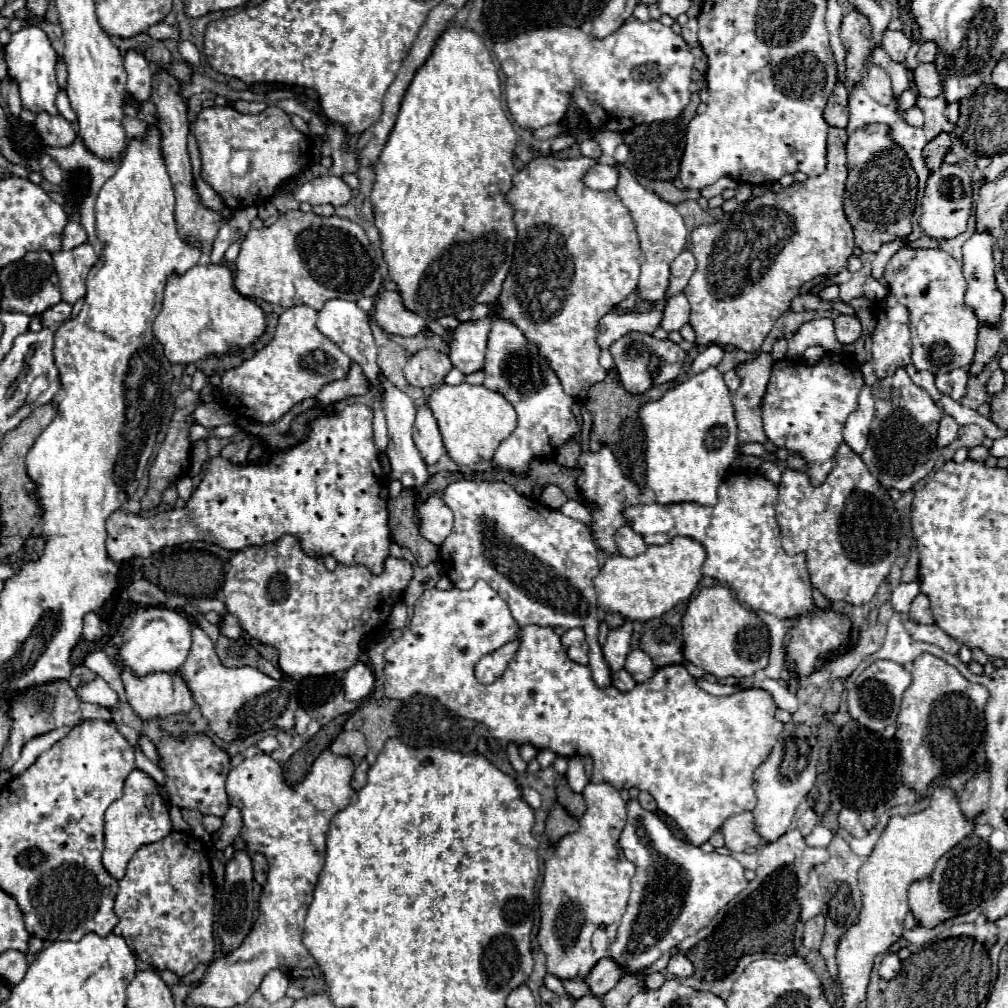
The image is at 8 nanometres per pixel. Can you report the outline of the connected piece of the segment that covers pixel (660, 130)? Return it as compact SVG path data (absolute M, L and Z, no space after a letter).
M694 92L688 108L684 108L684 112L676 120L642 124L642 126L630 128L624 134L624 144L630 148L630 164L638 174L650 180L672 180L678 176L678 168L680 168L678 164L682 160L684 140L686 140L686 128L688 128L688 122L694 118L698 104L700 104L700 98L698 98L698 92Z

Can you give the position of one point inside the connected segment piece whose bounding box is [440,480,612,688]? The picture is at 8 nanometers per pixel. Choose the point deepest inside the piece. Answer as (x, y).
(541, 562)

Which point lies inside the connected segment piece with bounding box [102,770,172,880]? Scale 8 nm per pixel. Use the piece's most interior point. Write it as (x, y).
(140, 817)

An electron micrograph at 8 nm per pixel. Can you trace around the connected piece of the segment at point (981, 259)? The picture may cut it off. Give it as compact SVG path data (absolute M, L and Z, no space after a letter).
M974 232L970 240L966 240L966 244L962 246L962 254L964 254L964 278L968 282L966 286L966 304L968 308L972 308L976 312L976 318L980 324L986 326L998 326L1000 324L1000 316L1004 310L1004 294L998 290L996 280L994 280L994 258L992 258L992 244L994 238L988 232Z

